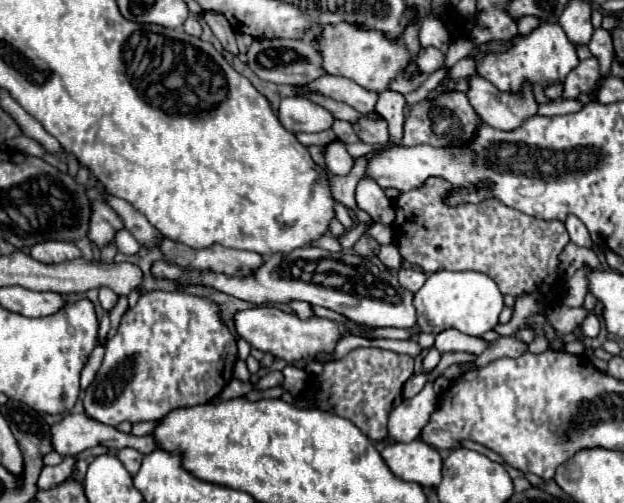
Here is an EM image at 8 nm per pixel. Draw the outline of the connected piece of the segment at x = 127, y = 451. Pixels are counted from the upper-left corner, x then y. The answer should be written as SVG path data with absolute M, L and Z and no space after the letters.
M122 448L122 450L118 450L116 452L116 456L118 456L118 460L124 464L124 468L134 476L136 472L138 472L138 468L140 468L140 464L142 464L142 454L138 452L138 450L134 450L134 448Z

